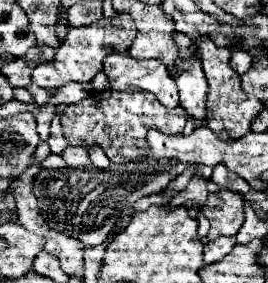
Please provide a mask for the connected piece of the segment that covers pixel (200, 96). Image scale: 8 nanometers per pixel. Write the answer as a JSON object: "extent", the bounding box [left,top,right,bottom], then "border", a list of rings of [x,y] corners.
{"extent":[176,57,208,129],"border":[[[198,57],[186,59],[190,61],[190,71],[188,75],[178,75],[176,85],[180,91],[180,105],[184,107],[184,111],[188,113],[188,117],[194,119],[194,129],[206,125],[206,93],[208,93],[208,85],[204,79],[204,71],[202,71],[202,63]]]}

